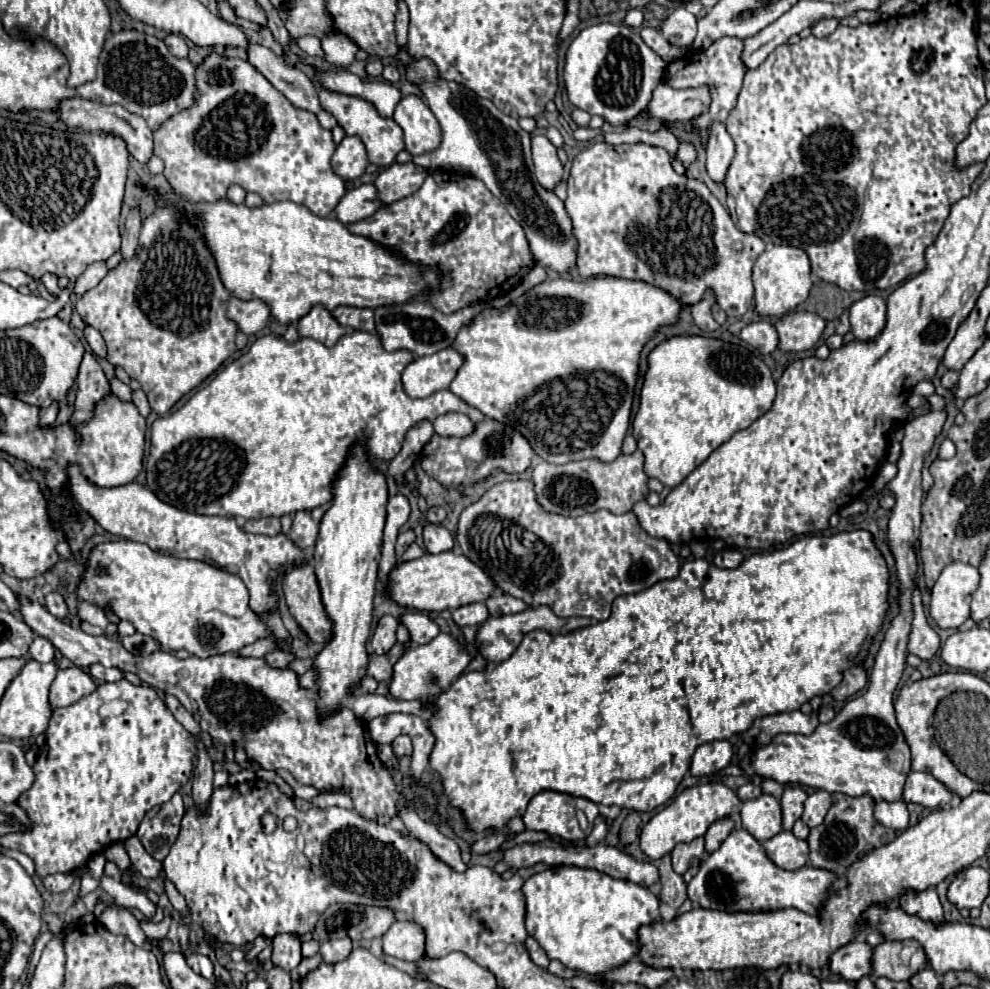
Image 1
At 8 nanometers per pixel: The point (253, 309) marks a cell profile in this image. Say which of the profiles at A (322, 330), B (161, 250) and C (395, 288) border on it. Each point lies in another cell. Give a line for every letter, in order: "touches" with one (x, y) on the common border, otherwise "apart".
A: apart
B: touches (227, 317)
C: touches (255, 299)

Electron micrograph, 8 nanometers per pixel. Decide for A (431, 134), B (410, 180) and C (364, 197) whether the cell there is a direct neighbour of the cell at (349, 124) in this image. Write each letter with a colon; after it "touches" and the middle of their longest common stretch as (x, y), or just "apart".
A: touches (402, 131)
B: touches (388, 166)
C: apart

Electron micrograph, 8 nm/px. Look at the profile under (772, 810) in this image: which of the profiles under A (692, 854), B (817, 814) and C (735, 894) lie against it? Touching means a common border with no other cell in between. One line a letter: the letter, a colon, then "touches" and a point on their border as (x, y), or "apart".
A: apart
B: apart
C: touches (752, 835)

